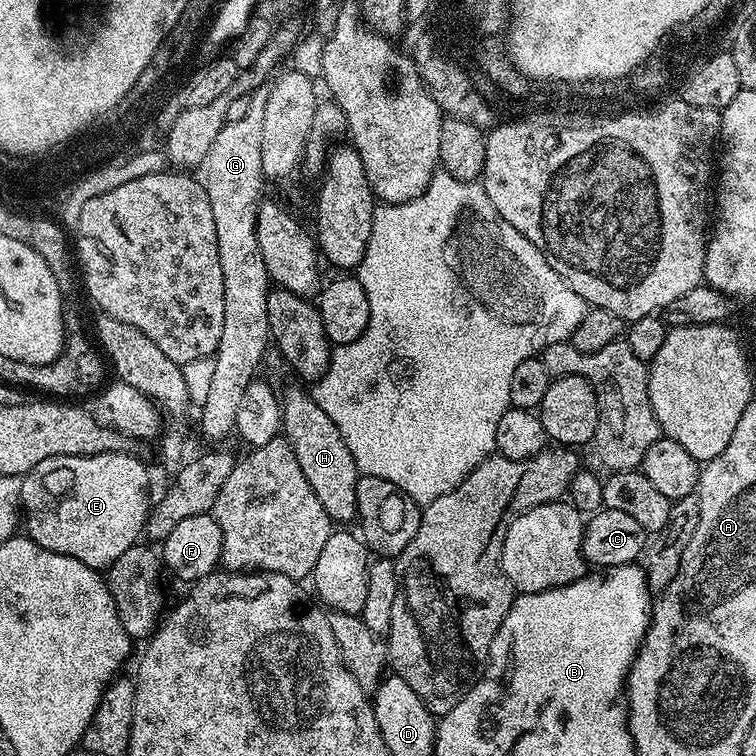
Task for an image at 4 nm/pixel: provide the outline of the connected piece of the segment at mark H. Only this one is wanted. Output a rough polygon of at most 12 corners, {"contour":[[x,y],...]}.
{"contour":[[311,391],[282,392],[282,435],[334,522],[357,519],[356,463]]}

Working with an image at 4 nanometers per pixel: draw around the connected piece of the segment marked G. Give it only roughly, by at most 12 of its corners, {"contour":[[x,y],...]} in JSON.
{"contour":[[249,95],[204,163],[223,280],[222,337],[202,401],[210,440],[235,429],[270,344],[257,236],[263,115]]}

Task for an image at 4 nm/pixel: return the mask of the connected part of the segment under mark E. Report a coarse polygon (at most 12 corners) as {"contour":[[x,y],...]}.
{"contour":[[51,456],[20,482],[26,535],[106,570],[145,535],[148,468]]}

